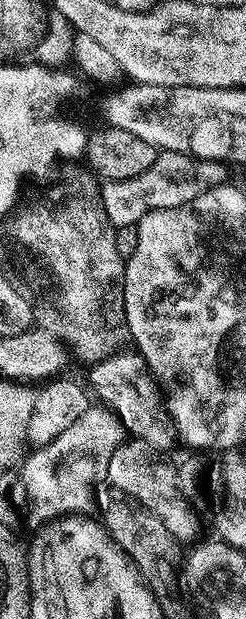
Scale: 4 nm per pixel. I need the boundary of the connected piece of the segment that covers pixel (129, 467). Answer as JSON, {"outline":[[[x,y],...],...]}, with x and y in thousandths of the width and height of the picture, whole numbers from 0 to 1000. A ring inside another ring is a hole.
{"outline":[[[528,708],[467,721],[427,771],[447,772],[451,782],[496,796],[484,800],[541,808],[573,822],[634,834],[634,840],[650,840],[650,847],[683,853],[711,877],[772,879],[809,868],[801,866],[805,837],[789,832],[797,827],[776,813],[760,811],[756,803],[732,795],[711,748],[703,745],[691,748],[675,737],[622,727],[598,714],[577,714],[561,708]]]}

